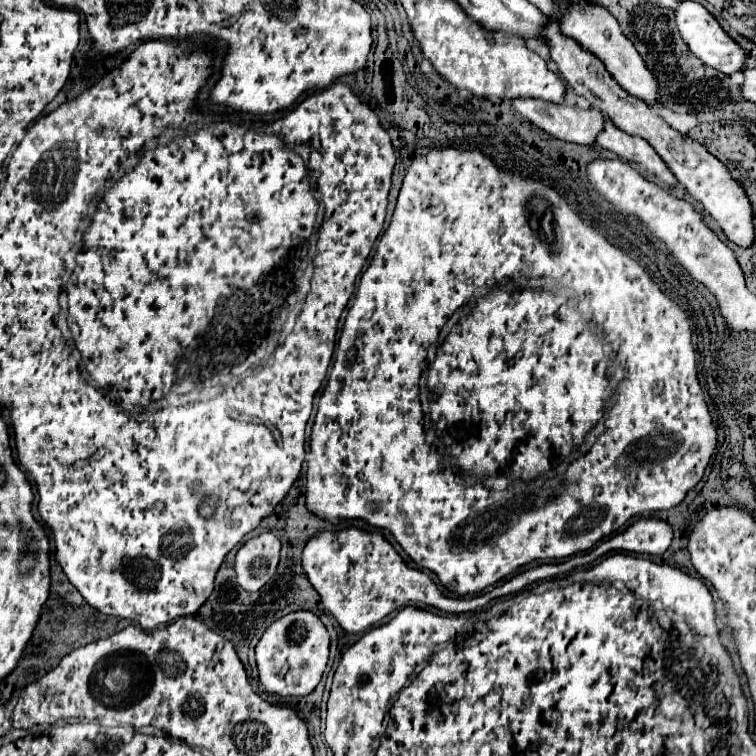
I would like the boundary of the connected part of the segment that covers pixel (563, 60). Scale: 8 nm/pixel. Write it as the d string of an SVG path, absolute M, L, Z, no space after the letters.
M552 20L544 32L544 40L550 46L550 56L556 62L562 78L574 88L578 96L584 96L592 108L606 114L620 130L644 138L658 156L666 162L666 166L672 170L676 180L686 186L692 198L696 198L704 210L710 212L710 216L720 224L724 234L730 242L746 248L754 240L754 226L752 226L752 208L750 202L742 190L742 186L730 176L728 168L714 158L700 142L676 132L666 124L656 112L648 108L648 104L636 96L630 96L626 90L618 86L618 82L610 76L610 72L604 68L604 64L590 52L582 50L578 42L574 42L568 36L560 36L556 22Z

